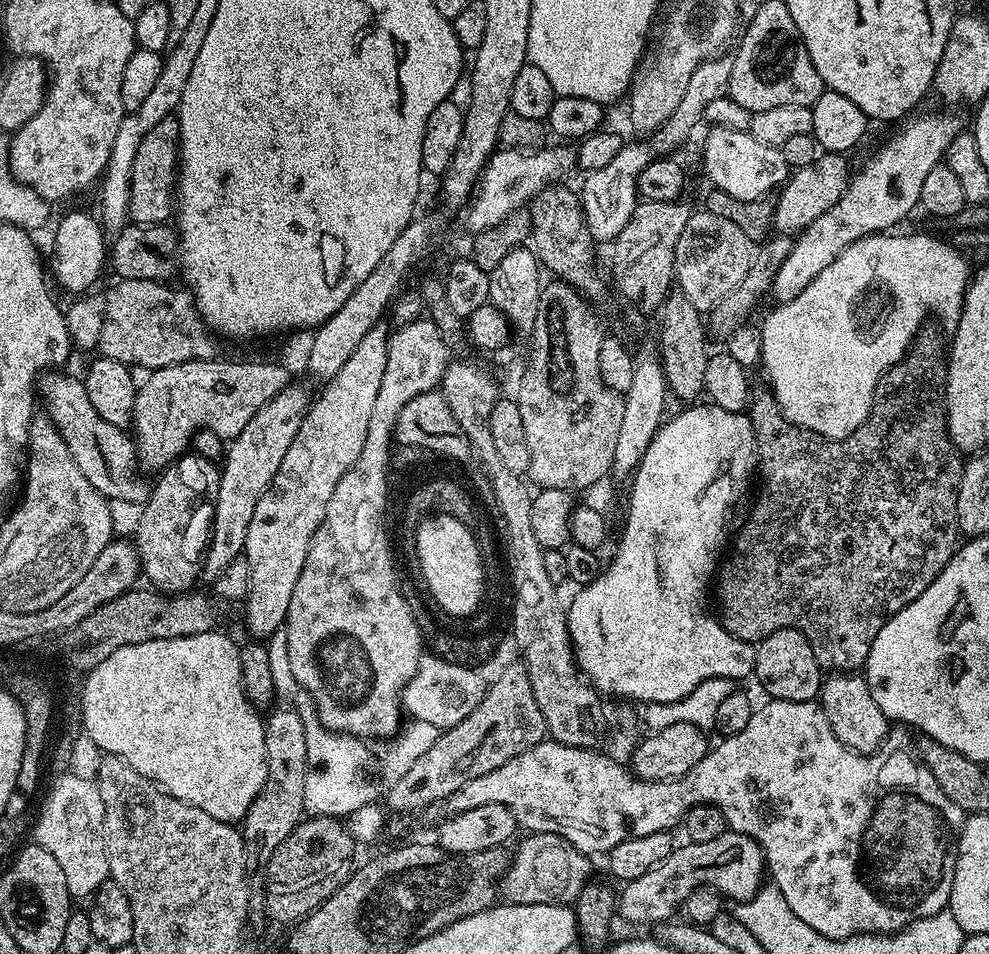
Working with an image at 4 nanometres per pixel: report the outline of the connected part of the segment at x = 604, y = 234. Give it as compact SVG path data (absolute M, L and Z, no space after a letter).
M628 142L625 143L622 150L618 150L618 155L614 158L614 162L610 162L610 166L602 166L602 170L594 170L583 177L582 196L586 201L588 229L593 241L611 242L615 240L622 226L630 222L638 203L640 175L653 158L654 152L651 152L646 145Z

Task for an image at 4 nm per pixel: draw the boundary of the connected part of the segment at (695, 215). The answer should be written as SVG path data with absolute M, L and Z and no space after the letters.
M707 210L693 211L675 247L673 275L677 289L686 294L695 309L709 312L746 276L753 255L752 241L734 222Z

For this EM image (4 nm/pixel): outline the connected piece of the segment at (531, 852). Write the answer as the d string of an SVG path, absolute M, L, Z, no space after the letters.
M533 832L516 848L498 881L498 892L509 904L566 904L579 898L579 892L593 875L592 864L566 838L549 832Z

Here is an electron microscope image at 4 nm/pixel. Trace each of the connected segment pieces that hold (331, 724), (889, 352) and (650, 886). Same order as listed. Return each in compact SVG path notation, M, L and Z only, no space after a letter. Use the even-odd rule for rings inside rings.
M431 318L401 324L389 335L386 374L382 374L382 386L378 386L378 398L374 401L374 414L370 414L370 430L366 430L362 454L358 454L358 462L342 474L338 486L334 486L334 494L330 494L326 514L310 542L306 566L302 566L302 574L298 574L294 598L290 598L288 619L282 629L286 634L286 646L290 646L290 670L294 670L294 678L316 709L317 720L330 732L345 732L348 736L361 738L392 738L402 727L400 695L420 661L422 629L415 611L411 607L408 609L396 585L392 548L388 545L388 532L384 529L384 511L388 508L388 472L393 463L396 416L402 414L402 406L406 406L410 398L418 398L418 394L441 387L444 371L450 363L448 351L448 341L442 338Z
M877 234L874 236L864 236L858 242L854 242L846 250L842 250L842 254L838 254L838 258L834 258L834 262L830 262L830 266L826 266L826 270L822 270L822 274L818 274L818 278L814 278L814 282L810 282L810 286L806 286L806 290L802 290L802 294L798 294L798 298L794 298L790 302L776 306L776 309L765 318L764 324L759 325L760 337L762 338L762 354L760 355L760 364L764 372L768 375L767 383L770 385L772 393L776 395L776 401L780 407L780 412L792 424L797 424L800 428L805 428L811 432L816 432L819 436L824 436L828 440L840 440L843 436L849 436L854 430L858 430L858 426L862 426L862 422L872 412L872 399L876 393L876 387L880 381L880 376L890 366L894 366L899 360L903 360L908 355L912 341L916 339L921 331L924 319L933 312L939 323L948 330L955 329L959 319L960 311L964 309L964 292L968 289L970 283L970 271L968 272L969 257L961 252L958 248L953 248L947 239L935 240L932 236L892 236L896 234ZM872 284L881 284L882 287L888 288L890 295L896 299L896 308L892 308L888 312L888 317L884 320L880 332L876 332L873 336L867 336L866 333L860 332L860 320L856 317L856 307L860 304L860 299L871 290Z
M725 830L714 842L702 842L694 844L684 842L684 845L673 847L671 854L663 860L654 870L642 874L642 878L627 881L623 885L624 893L621 891L618 896L618 916L621 920L629 920L632 924L644 924L646 922L655 925L669 919L672 911L679 909L683 905L684 899L690 894L690 890L701 888L701 886L710 886L718 890L721 897L729 901L739 902L749 900L749 898L759 890L766 880L766 865L764 863L764 852L760 849L757 840L751 840L746 834Z

